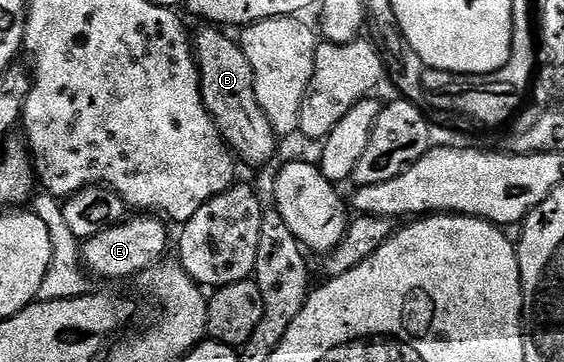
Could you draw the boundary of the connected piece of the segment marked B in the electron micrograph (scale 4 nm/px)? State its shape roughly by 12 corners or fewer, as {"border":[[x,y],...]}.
{"border":[[193,36],[202,104],[226,146],[262,167],[280,142],[241,42]]}

